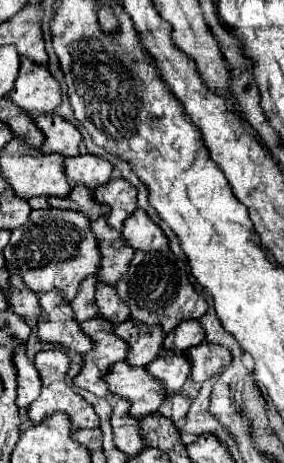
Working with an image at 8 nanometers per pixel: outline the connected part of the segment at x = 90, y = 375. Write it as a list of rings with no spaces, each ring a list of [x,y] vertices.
[[[100,315],[80,323],[80,327],[92,339],[92,349],[82,355],[82,367],[74,377],[74,383],[98,397],[108,397],[110,393],[102,381],[102,375],[110,365],[126,357],[128,345],[118,335],[114,335],[112,323],[102,319]]]

